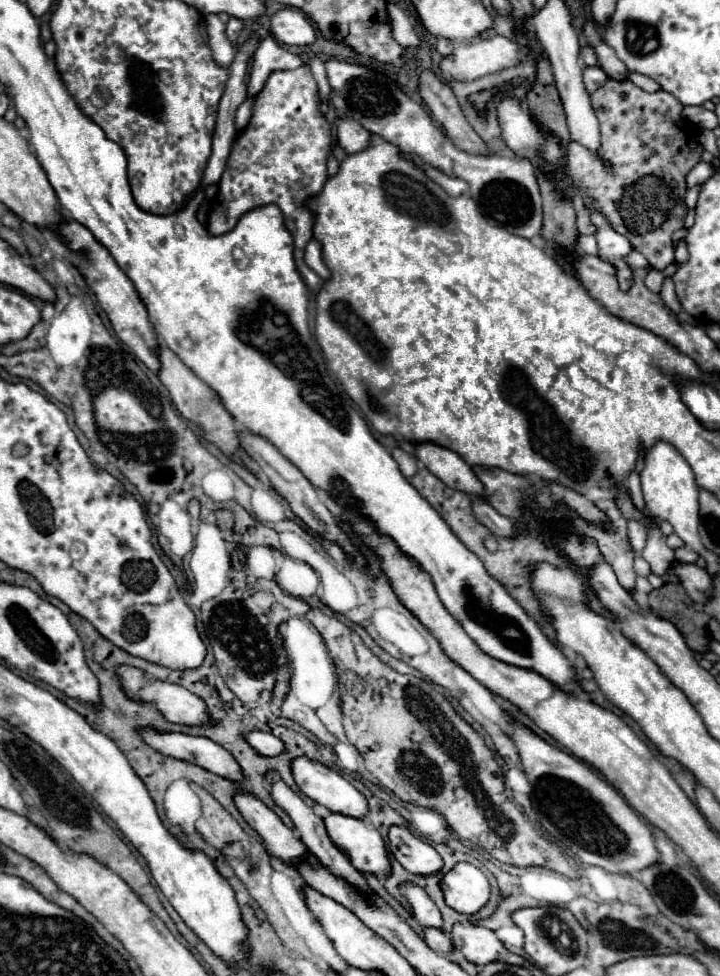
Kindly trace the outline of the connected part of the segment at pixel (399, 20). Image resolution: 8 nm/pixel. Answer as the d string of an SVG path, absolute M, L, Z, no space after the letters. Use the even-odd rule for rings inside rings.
M393 3L387 5L387 11L389 11L391 25L393 25L393 37L395 37L395 41L399 45L403 45L403 47L419 47L421 39L415 33L409 17L397 5L393 5Z

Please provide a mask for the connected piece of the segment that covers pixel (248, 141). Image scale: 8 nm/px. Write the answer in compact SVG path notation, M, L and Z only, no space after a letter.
M309 65L293 71L273 71L269 75L265 87L253 97L249 125L239 131L231 147L227 167L219 181L221 203L217 203L205 225L211 235L223 235L237 225L243 213L257 205L275 203L283 211L287 231L293 235L295 265L313 293L323 287L323 279L303 259L305 247L313 239L313 213L307 211L305 201L317 195L327 181L325 163L331 151L331 125L319 105L319 89Z

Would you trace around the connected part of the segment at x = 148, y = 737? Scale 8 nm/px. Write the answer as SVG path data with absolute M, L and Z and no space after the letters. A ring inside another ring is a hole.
M145 729L141 731L141 735L149 747L153 747L155 751L167 757L195 763L235 783L243 781L243 771L239 769L239 763L235 761L235 757L231 757L227 749L223 749L221 745L213 743L207 737L191 737L183 733L157 733L153 729Z

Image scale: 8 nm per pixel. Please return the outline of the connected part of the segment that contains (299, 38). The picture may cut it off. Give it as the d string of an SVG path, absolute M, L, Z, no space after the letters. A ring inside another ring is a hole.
M293 7L279 9L271 15L269 31L283 45L309 45L317 35L313 21L303 11Z

